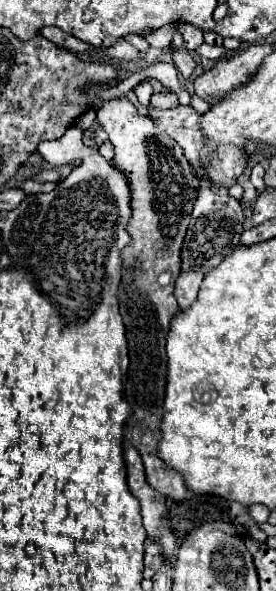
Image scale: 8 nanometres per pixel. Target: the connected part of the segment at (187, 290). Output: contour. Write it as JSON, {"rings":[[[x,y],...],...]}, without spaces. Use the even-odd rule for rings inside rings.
{"rings":[[[195,270],[179,274],[179,278],[175,282],[175,298],[179,302],[179,308],[187,308],[189,304],[195,302],[201,280],[203,280],[203,274],[195,272]]]}

